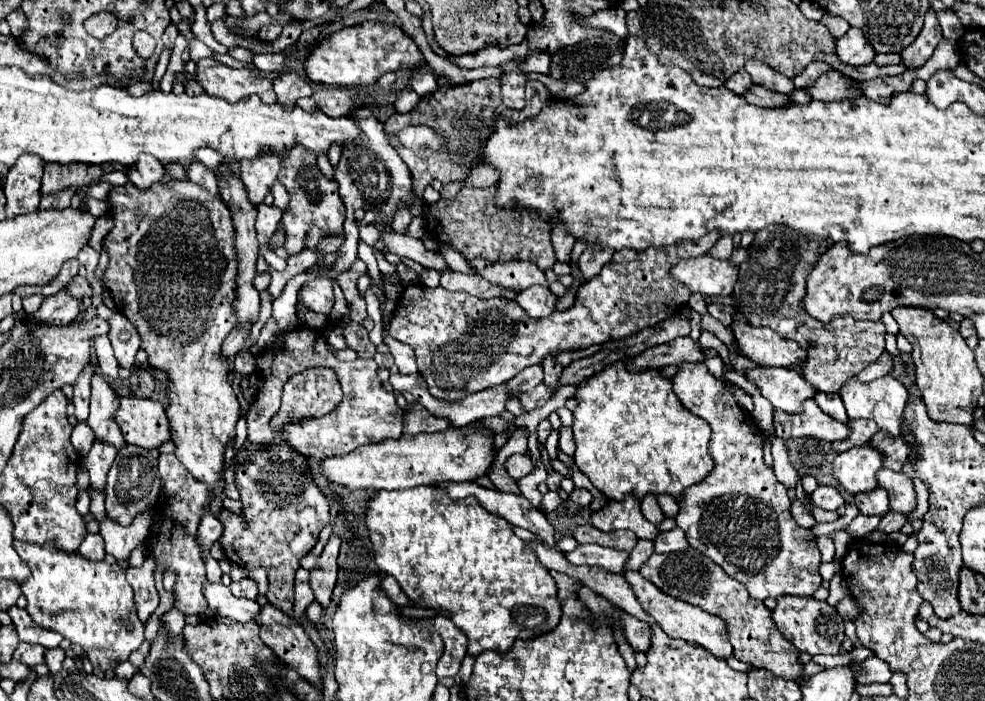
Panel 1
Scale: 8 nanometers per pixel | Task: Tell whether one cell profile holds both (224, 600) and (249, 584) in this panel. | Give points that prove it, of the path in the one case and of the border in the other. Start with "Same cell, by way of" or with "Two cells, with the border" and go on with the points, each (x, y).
Two cells, with the border (229, 587), (231, 589), (231, 592), (236, 597), (250, 598), (251, 600), (257, 599)

